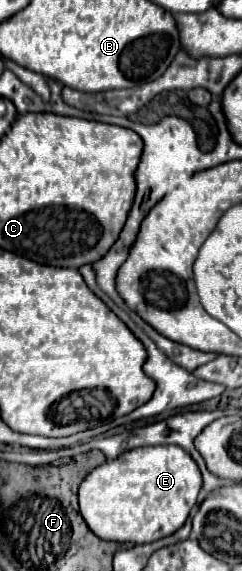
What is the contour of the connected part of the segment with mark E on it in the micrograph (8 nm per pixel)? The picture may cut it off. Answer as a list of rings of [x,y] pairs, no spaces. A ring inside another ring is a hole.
[[[145,446],[123,452],[119,458],[109,460],[95,470],[91,470],[85,480],[79,484],[79,512],[85,524],[95,536],[111,542],[129,542],[129,544],[147,544],[159,538],[165,538],[177,532],[201,490],[201,474],[195,460],[179,446]]]

